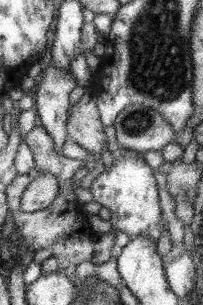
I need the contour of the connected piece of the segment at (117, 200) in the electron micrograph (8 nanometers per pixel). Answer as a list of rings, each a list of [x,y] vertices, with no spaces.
[[[123,149],[129,153],[114,159],[113,165],[101,172],[91,184],[92,201],[99,202],[103,208],[109,209],[111,214],[109,220],[113,230],[127,233],[130,240],[140,235],[149,235],[157,242],[161,239],[163,212],[159,206],[159,190],[153,170],[141,158],[130,155],[130,151],[131,154],[135,154],[135,150]]]

